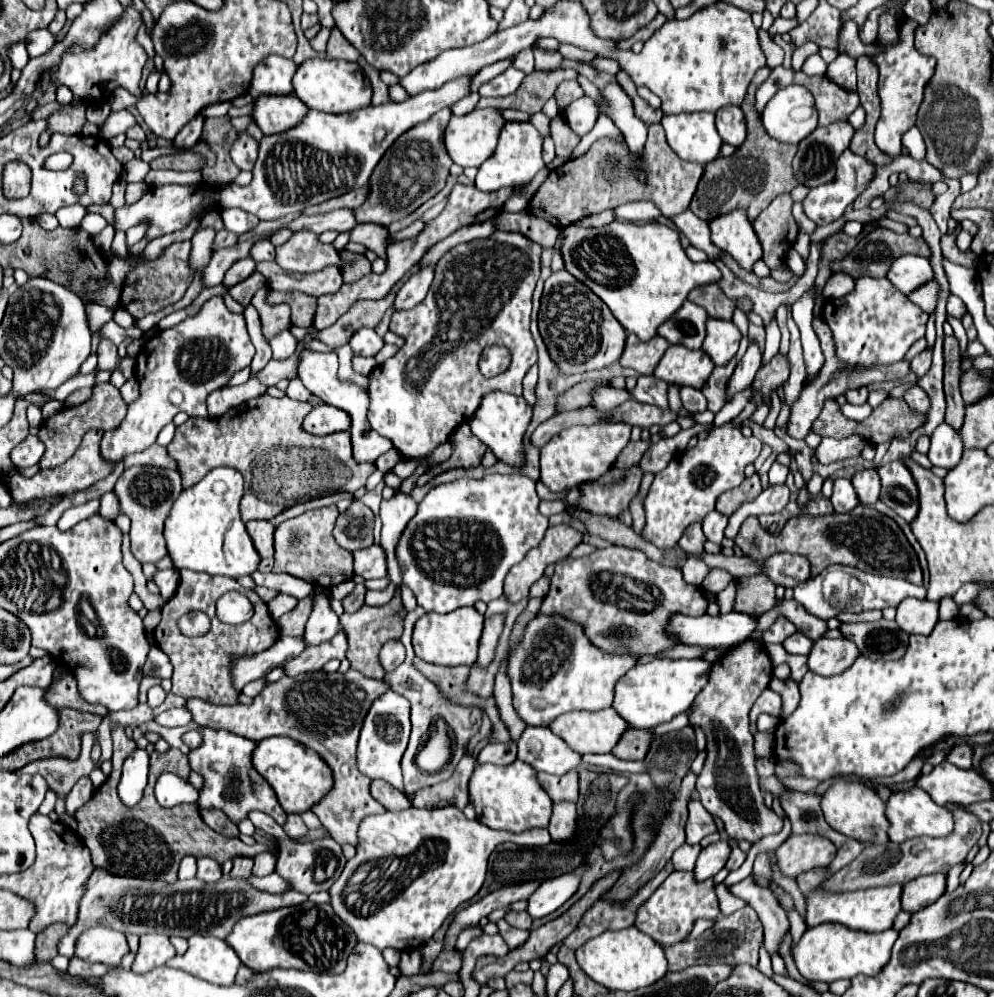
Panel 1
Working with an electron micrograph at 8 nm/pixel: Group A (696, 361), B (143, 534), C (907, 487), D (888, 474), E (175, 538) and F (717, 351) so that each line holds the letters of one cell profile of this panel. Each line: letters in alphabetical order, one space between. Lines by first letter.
A
B
C D
E
F

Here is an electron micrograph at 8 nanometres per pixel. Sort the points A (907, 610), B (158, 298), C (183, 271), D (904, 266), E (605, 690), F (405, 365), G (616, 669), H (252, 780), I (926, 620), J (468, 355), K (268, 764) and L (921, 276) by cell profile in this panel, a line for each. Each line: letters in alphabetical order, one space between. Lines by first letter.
A I
B C
D L
E G
F J
H
K

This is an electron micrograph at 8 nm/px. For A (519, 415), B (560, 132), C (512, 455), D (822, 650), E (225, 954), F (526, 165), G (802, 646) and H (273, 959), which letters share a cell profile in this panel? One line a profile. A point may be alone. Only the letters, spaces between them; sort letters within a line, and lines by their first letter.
A C
B
D
E
F
G
H

